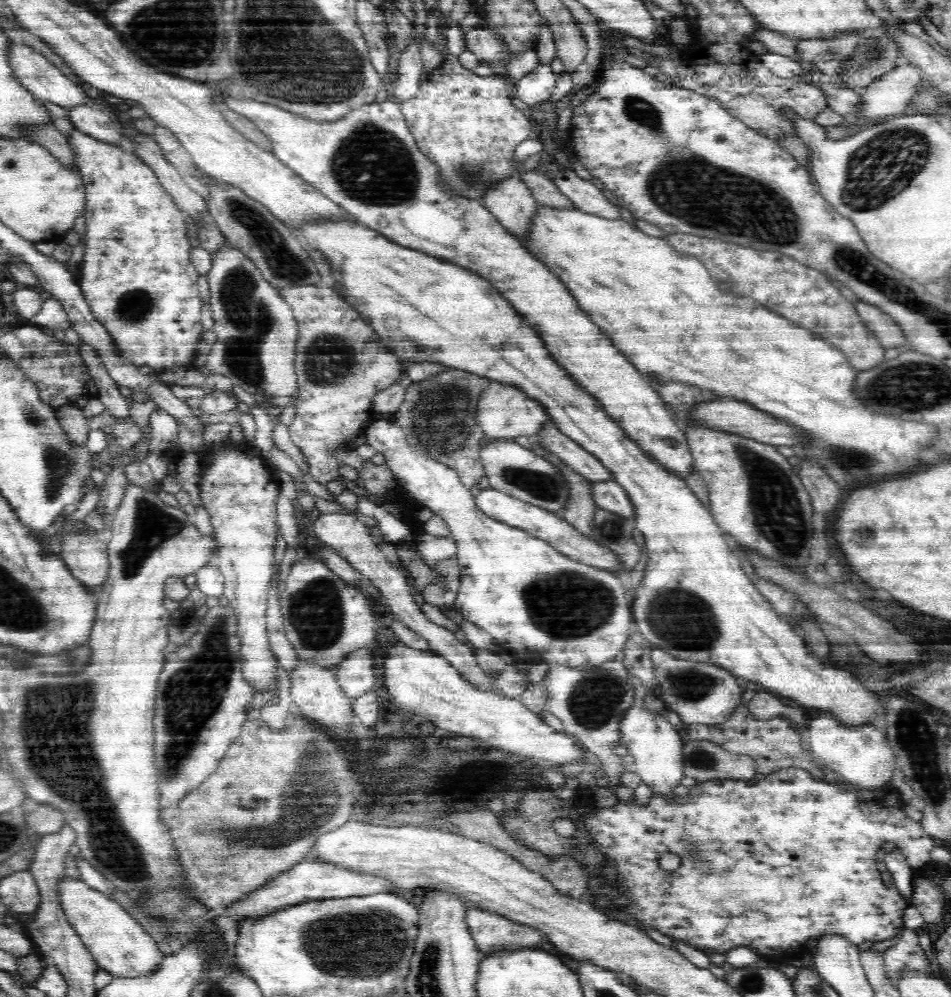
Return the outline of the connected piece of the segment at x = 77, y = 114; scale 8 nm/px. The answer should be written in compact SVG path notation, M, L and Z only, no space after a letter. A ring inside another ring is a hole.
M89 105L74 106L69 112L69 118L78 130L92 135L102 142L113 143L120 147L120 134L116 130L118 122L112 114L101 113Z

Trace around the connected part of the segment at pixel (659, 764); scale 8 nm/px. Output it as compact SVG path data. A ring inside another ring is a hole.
M631 704L619 720L619 732L620 744L624 744L634 757L633 765L628 764L626 770L640 776L642 783L652 791L666 792L668 796L678 793L682 778L685 777L682 762L682 746L685 742L680 738L682 734L678 732L678 727L669 723L668 718L661 714L654 714L653 709Z

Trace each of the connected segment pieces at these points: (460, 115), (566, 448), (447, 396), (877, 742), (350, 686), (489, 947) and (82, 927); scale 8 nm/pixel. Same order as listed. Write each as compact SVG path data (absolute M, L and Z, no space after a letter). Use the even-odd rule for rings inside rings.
M457 20L449 23L445 36L450 54L423 79L414 98L407 99L399 105L418 148L440 167L442 181L448 183L448 190L481 202L481 195L488 185L504 177L517 176L518 166L514 149L520 142L530 138L533 123L522 110L512 105L508 86L502 78L494 75L482 78L458 62L458 55L464 52L467 46L465 35Z
M544 424L535 434L540 443L556 454L558 458L568 463L574 471L592 482L614 480L614 474L596 457L590 454L585 447L568 438L560 429L550 428Z
M450 367L442 371L442 374L430 376L420 384L405 388L403 404L398 410L399 428L402 429L407 444L455 470L468 489L485 476L479 451L482 448L480 442L486 435L477 422L477 416L481 394L490 382L489 378L472 371Z
M826 715L805 725L808 728L813 756L820 765L837 773L845 783L874 790L891 783L898 770L896 757L886 735L876 726L847 728L846 725L839 724L838 720L834 720L834 717L826 718Z
M368 647L358 648L350 652L339 665L337 665L337 681L345 695L352 700L360 698L373 688L376 682L375 656L368 652Z
M467 909L466 926L478 952L498 954L512 950L528 950L543 941L538 929L520 925L488 909Z
M66 875L63 878L63 882L57 887L62 910L99 968L114 978L136 979L156 973L164 961L164 953L158 949L152 935L144 931L144 928L115 899L90 888L81 879L76 880Z

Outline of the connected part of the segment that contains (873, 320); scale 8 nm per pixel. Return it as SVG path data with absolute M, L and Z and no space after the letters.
M858 301L854 307L857 308L857 313L861 315L864 324L870 328L883 346L906 348L908 344L902 335L901 326L889 314L866 301Z

